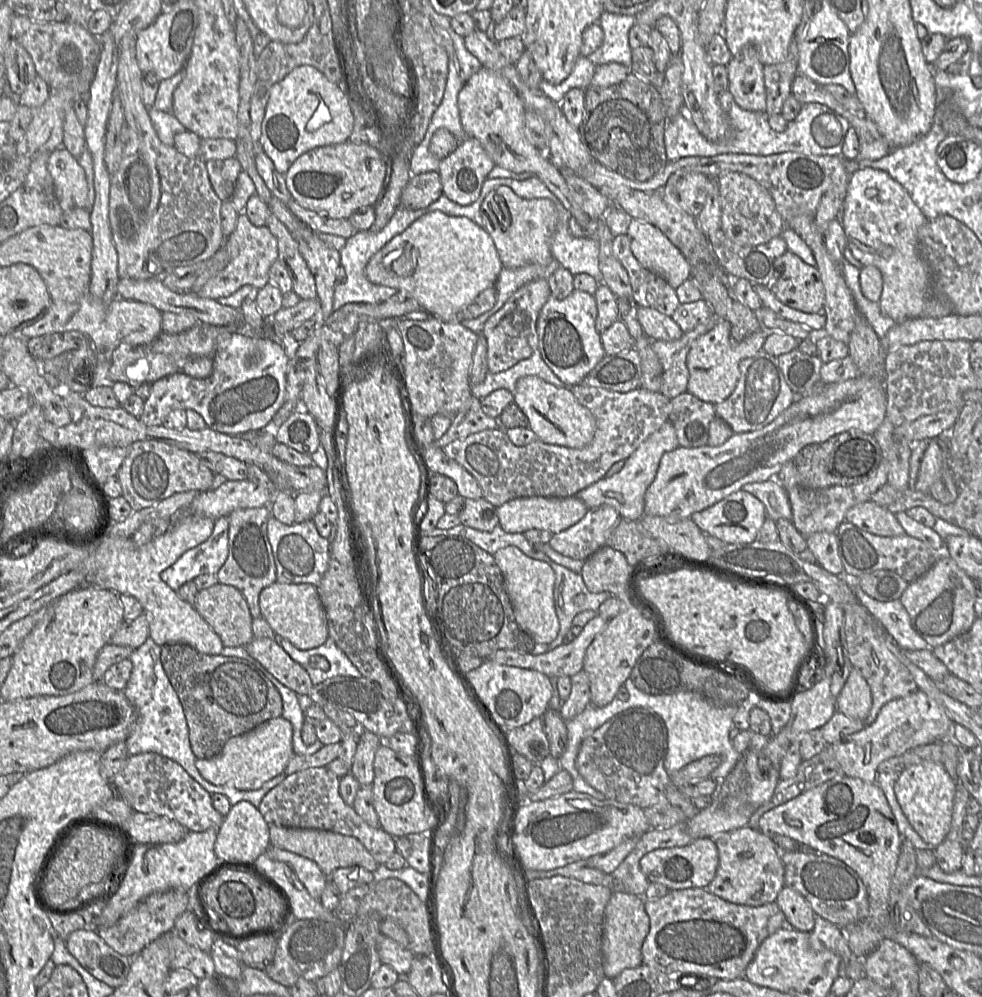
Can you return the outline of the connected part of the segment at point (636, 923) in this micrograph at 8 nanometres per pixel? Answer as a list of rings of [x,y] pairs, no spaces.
[[[613,892],[605,908],[602,955],[606,977],[616,978],[623,970],[643,964],[642,945],[649,932],[650,919],[645,911],[643,896],[623,892]]]

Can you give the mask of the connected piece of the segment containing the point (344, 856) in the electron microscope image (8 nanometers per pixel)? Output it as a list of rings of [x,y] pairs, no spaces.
[[[269,825],[269,839],[270,845],[274,847],[313,860],[318,864],[326,877],[330,877],[338,868],[360,866],[370,872],[374,872],[379,866],[362,843],[352,836],[345,836],[321,829],[290,828]]]

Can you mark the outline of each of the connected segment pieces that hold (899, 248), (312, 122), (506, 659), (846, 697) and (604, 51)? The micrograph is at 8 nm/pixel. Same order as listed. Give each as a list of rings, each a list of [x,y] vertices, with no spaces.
[[[865,167],[851,174],[840,213],[847,247],[851,250],[852,256],[860,262],[862,268],[872,265],[880,270],[883,279],[883,288],[878,300],[880,310],[882,314],[889,316],[895,322],[923,317],[924,305],[932,292],[932,274],[918,250],[918,231],[926,221],[927,218],[913,202],[908,192],[888,173]]]
[[[301,65],[272,85],[262,122],[261,143],[264,153],[272,160],[277,171],[286,174],[293,162],[307,151],[349,140],[353,125],[354,114],[346,89],[342,85],[330,81],[315,67]]]
[[[597,615],[570,643],[563,643],[543,654],[532,655],[512,650],[497,650],[486,660],[498,664],[531,669],[548,677],[571,677],[583,670],[586,650],[595,636],[604,628],[607,620]]]
[[[852,667],[843,689],[836,698],[836,710],[850,718],[865,721],[871,707],[871,689],[860,671]]]
[[[604,10],[598,22],[604,38],[600,47],[587,56],[589,61],[596,66],[616,62],[630,67],[632,48],[629,43],[629,31],[636,24],[635,16]]]

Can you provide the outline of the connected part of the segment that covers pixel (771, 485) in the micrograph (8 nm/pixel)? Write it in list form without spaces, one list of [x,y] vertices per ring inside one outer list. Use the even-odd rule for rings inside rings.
[[[768,479],[763,482],[751,482],[744,484],[742,490],[747,491],[757,497],[765,506],[766,517],[777,521],[781,518],[792,520],[792,510],[786,489],[781,486],[775,479]]]

